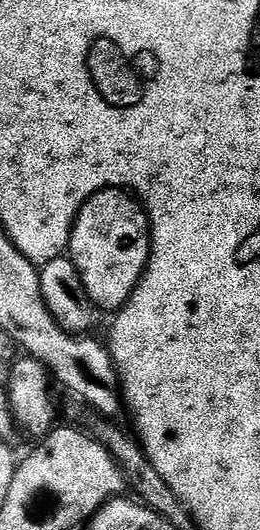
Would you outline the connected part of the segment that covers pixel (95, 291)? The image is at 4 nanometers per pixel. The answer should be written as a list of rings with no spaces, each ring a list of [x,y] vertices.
[[[100,188],[95,196],[88,198],[88,202],[78,212],[74,227],[68,233],[69,239],[68,255],[74,261],[76,270],[80,270],[84,290],[88,290],[88,298],[94,303],[95,309],[102,311],[103,308],[104,311],[110,312],[109,314],[117,313],[136,290],[146,264],[150,261],[152,225],[149,212],[129,191],[121,188]]]

